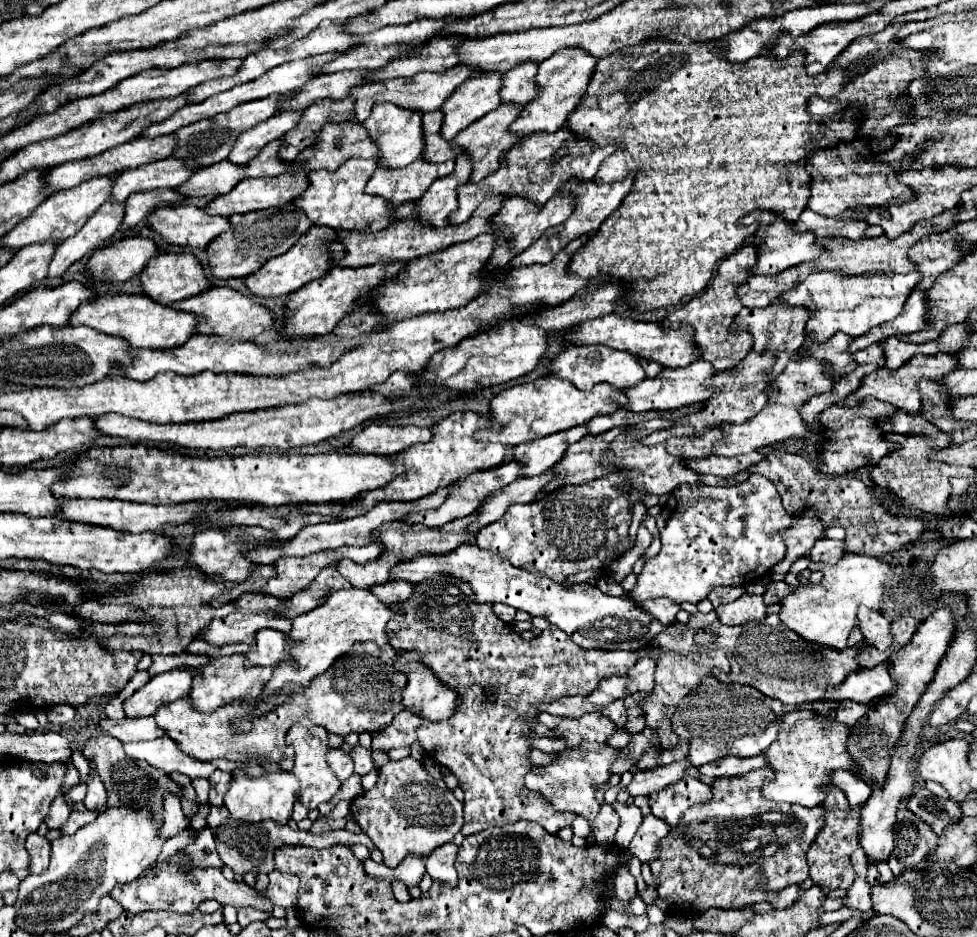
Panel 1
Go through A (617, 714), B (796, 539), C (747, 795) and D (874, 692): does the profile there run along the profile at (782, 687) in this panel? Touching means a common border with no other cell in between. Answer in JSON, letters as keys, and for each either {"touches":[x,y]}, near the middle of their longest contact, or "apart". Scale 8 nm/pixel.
{"A":"apart","B":"apart","C":"apart","D":{"touches":[840,683]}}

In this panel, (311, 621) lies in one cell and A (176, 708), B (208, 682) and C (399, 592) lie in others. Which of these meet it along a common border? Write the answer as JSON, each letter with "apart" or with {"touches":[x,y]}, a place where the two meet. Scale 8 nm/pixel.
{"A":{"touches":[331,664]},"B":{"touches":[267,683]},"C":{"touches":[381,599]}}

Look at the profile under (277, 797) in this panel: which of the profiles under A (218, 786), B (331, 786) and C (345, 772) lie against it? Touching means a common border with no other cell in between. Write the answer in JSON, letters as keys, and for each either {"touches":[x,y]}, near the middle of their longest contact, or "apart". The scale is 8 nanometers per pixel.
{"A":{"touches":[227,789]},"B":{"touches":[298,784]},"C":"apart"}

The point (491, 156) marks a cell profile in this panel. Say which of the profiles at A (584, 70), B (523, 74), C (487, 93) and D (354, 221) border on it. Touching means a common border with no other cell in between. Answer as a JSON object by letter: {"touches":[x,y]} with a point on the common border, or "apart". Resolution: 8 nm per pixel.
{"A":{"touches":[515,120]},"B":{"touches":[514,103]},"C":{"touches":[475,121]},"D":"apart"}

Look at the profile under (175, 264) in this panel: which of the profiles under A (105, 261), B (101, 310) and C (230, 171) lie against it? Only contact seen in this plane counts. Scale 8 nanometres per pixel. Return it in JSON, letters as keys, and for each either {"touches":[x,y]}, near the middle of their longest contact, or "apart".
{"A":{"touches":[148,261]},"B":{"touches":[155,300]},"C":"apart"}

